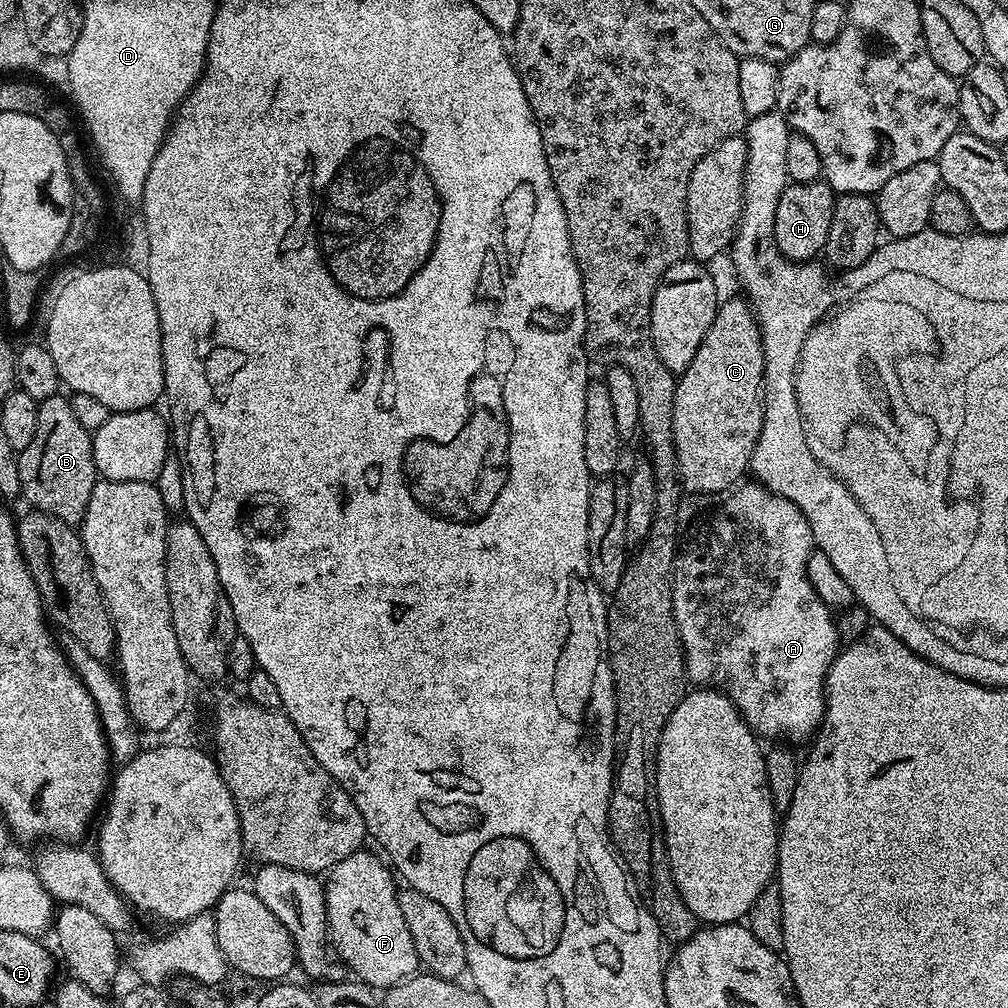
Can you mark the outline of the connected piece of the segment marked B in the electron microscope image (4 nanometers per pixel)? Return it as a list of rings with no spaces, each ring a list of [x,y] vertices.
[[[57,394],[41,400],[36,409],[38,426],[34,438],[30,446],[18,452],[20,496],[28,499],[32,503],[29,505],[37,512],[45,512],[73,526],[79,525],[98,479],[92,453],[92,433],[78,422],[67,395]]]

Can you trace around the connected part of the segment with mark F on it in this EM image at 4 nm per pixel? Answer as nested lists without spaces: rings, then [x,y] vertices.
[[[361,850],[350,854],[328,869],[328,881],[325,879],[322,884],[322,903],[326,906],[328,940],[334,952],[336,947],[336,952],[344,959],[345,966],[353,972],[349,973],[373,990],[387,990],[417,975],[421,962],[414,950],[414,938],[410,938],[406,918],[402,918],[402,909],[398,907],[398,884],[394,879],[393,869],[379,855],[376,857],[368,851]]]

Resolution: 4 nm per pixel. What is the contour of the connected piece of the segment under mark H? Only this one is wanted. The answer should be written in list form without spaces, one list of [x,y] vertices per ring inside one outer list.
[[[823,179],[811,180],[805,184],[789,183],[778,198],[776,217],[774,218],[774,238],[782,255],[790,262],[812,262],[823,253],[830,234],[830,218],[834,218],[834,206],[837,193]]]

